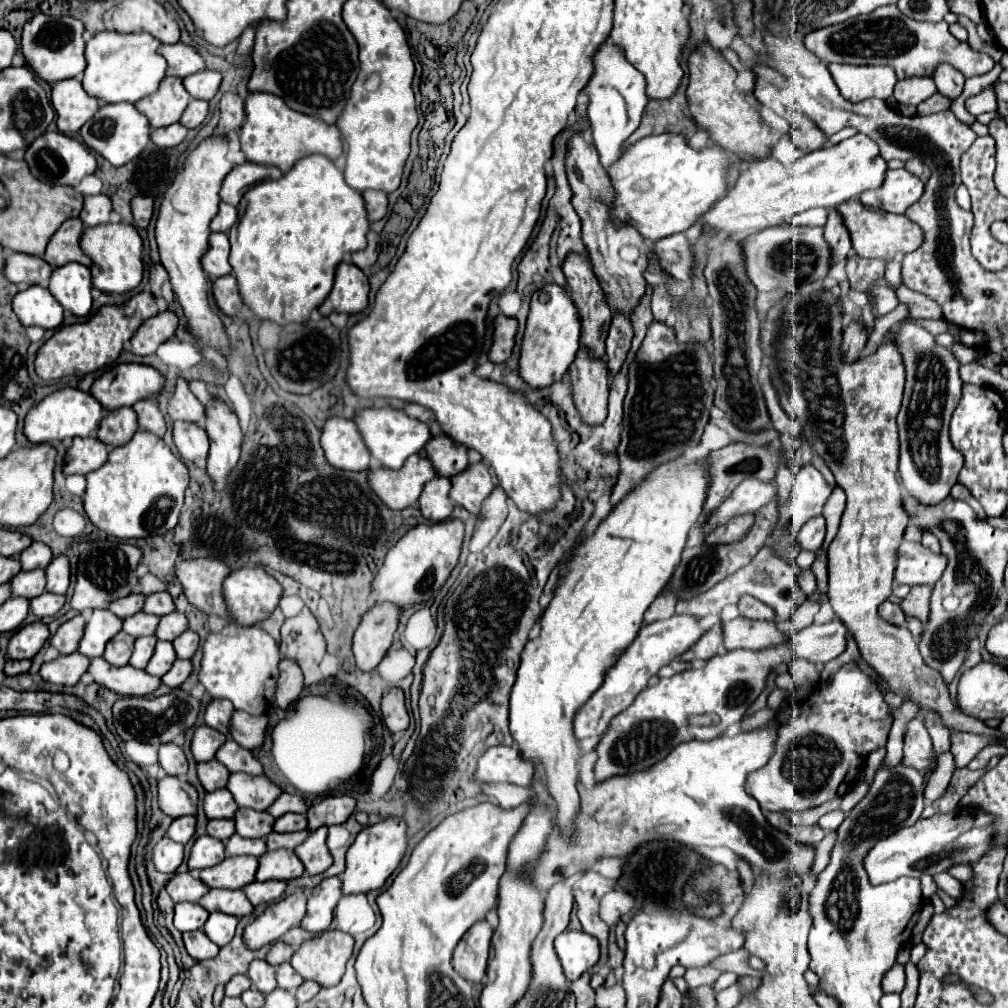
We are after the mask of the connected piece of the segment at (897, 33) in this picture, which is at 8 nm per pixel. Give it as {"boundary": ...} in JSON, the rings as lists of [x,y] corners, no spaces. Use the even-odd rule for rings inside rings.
{"boundary":[[[895,4],[879,6],[871,14],[849,18],[841,24],[833,24],[821,30],[815,30],[805,36],[805,46],[819,60],[831,64],[871,64],[871,66],[891,66],[897,72],[897,78],[911,76],[931,76],[935,66],[941,62],[953,64],[965,78],[979,76],[989,72],[995,66],[995,60],[983,52],[973,52],[967,42],[959,42],[951,36],[947,22],[917,22],[903,16]]]}

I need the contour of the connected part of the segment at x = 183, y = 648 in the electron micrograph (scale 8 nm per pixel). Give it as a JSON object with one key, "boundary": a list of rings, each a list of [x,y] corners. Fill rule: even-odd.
{"boundary":[[[187,630],[179,638],[173,640],[173,646],[179,658],[191,658],[199,646],[199,636],[193,630]]]}

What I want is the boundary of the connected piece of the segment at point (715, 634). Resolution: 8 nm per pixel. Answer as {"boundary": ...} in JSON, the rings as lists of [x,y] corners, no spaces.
{"boundary":[[[717,622],[703,634],[703,640],[699,640],[699,644],[693,644],[681,656],[681,660],[709,660],[721,650],[721,644],[723,644],[723,630],[721,624]]]}

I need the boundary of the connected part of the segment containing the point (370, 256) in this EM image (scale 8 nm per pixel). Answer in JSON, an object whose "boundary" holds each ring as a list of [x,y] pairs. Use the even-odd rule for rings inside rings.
{"boundary":[[[369,230],[369,234],[367,234],[367,248],[351,254],[351,262],[355,266],[359,266],[361,270],[371,268],[377,262],[377,242],[379,242],[379,236],[373,230]]]}

